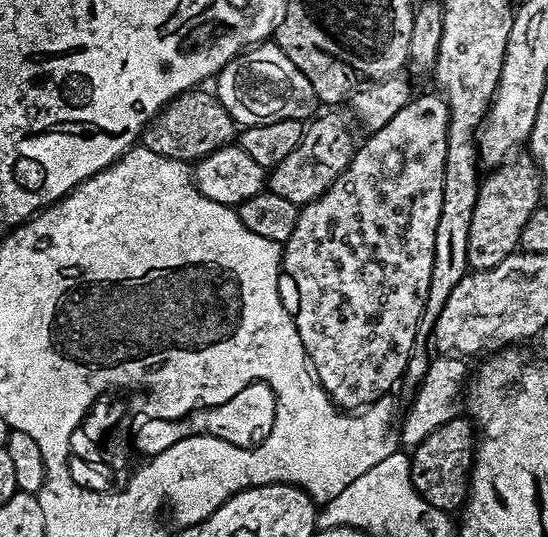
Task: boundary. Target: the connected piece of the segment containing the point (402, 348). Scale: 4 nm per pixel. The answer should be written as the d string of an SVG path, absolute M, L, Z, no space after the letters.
M432 93L433 95L421 95L418 97L410 98L407 105L403 105L403 109L399 109L399 113L395 113L395 117L391 117L391 121L387 121L387 125L383 125L383 129L372 132L368 136L369 140L365 144L358 146L353 152L353 160L349 163L349 167L343 174L341 174L337 180L322 193L322 195L314 200L313 203L306 203L297 212L297 220L295 221L295 227L291 229L291 235L286 243L283 245L281 252L281 269L284 278L290 279L293 282L293 287L297 290L297 311L295 307L295 322L297 325L297 332L299 333L299 341L303 341L303 349L305 350L305 358L308 359L310 368L317 380L321 384L324 391L329 394L335 393L335 395L347 395L347 406L344 410L352 413L360 408L368 407L370 403L374 403L376 399L380 399L381 396L390 394L394 389L393 386L402 382L405 366L409 360L409 354L415 350L415 341L418 342L419 336L417 333L417 326L421 320L421 314L425 308L425 302L427 301L427 289L431 285L431 261L433 260L433 254L435 253L435 228L439 226L439 209L443 209L443 181L445 180L445 158L447 157L447 137L449 136L449 106L445 103L445 100L441 98L440 94Z

